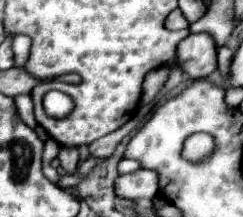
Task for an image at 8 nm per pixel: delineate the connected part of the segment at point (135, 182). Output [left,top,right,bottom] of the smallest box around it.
[116,170,158,200]

